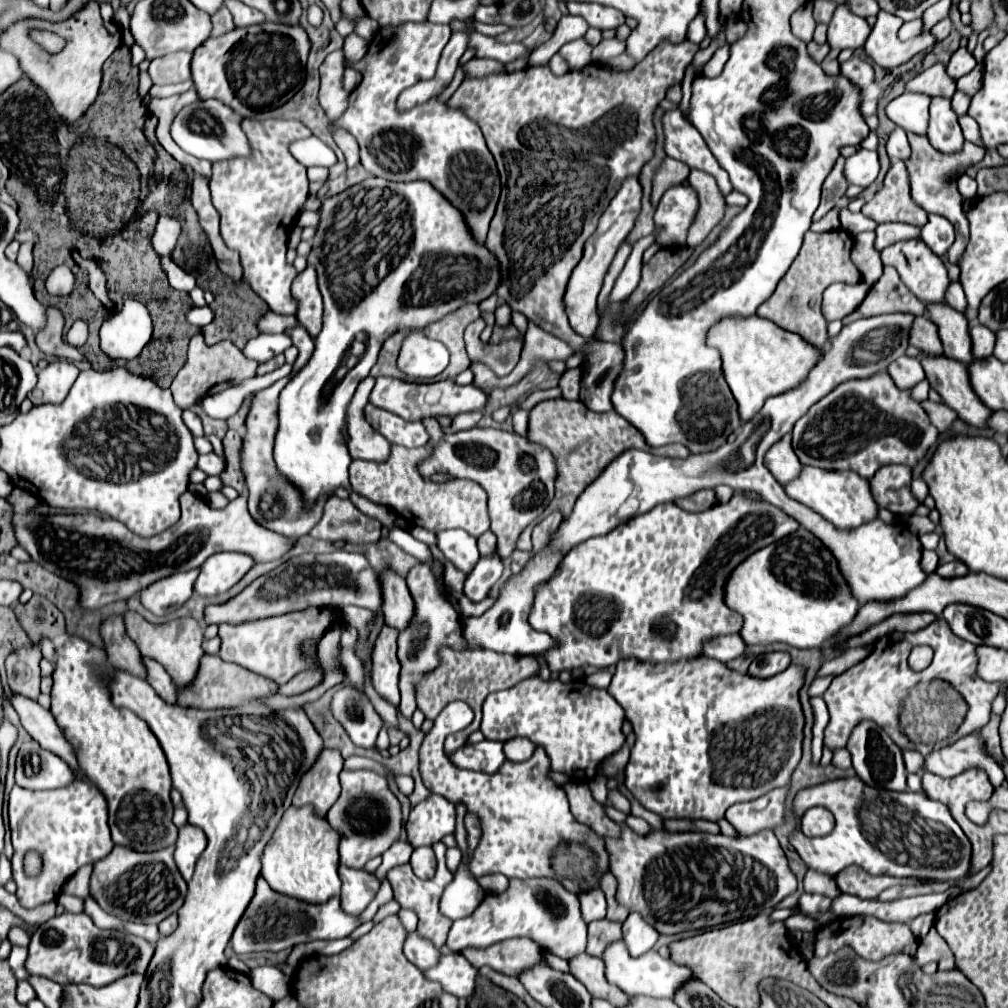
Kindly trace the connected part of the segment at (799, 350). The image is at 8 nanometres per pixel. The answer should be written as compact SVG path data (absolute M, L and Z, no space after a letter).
M756 314L752 316L726 316L718 320L706 334L706 344L716 348L722 356L724 378L738 402L742 422L748 422L768 396L776 396L792 386L798 386L808 370L818 362L820 352L804 342L800 336L778 328Z

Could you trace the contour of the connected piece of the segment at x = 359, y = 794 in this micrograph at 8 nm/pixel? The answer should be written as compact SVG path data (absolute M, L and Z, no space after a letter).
M342 770L342 794L328 810L326 818L332 828L342 836L340 862L350 868L364 868L370 858L384 854L392 842L398 840L402 830L402 814L396 796L388 788L388 780L372 770Z

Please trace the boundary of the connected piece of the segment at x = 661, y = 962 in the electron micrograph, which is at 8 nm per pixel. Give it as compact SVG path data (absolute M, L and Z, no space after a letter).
M622 940L608 944L600 958L604 960L608 982L618 986L628 996L642 994L642 996L650 996L650 998L672 998L672 994L676 992L676 986L680 986L682 982L692 978L692 972L688 968L678 966L678 964L670 962L668 958L662 958L656 950L648 950L646 954L636 956L636 958L630 956Z

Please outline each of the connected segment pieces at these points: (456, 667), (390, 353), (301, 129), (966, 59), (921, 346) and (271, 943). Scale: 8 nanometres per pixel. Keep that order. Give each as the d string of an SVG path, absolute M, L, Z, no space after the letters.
M442 648L440 656L442 656L440 666L434 672L430 672L420 682L416 700L418 700L418 708L430 720L434 720L444 710L444 706L448 702L454 702L454 700L462 700L462 702L466 702L474 710L472 724L468 728L452 734L452 750L458 750L460 746L464 746L466 740L468 740L468 736L474 730L478 730L480 718L482 718L480 716L480 708L482 708L482 702L486 700L488 694L504 690L504 688L512 688L520 680L526 680L526 678L538 674L538 666L536 666L536 660L532 656L496 654L492 650L480 650L480 648L466 650L466 652L456 652L456 650L450 650L450 648Z
M394 334L392 338L388 338L380 350L378 362L372 368L372 376L394 376L394 378L402 378L398 374L398 366L396 366L396 358L398 358L398 344L400 344L402 336Z
M242 120L250 142L250 154L216 162L212 168L212 204L220 214L220 234L230 250L240 254L244 278L266 300L276 314L296 314L290 284L296 278L292 264L286 264L286 240L300 206L308 198L306 168L290 154L290 144L310 138L312 132L298 120Z
M958 48L958 50L952 54L950 64L948 64L946 70L948 70L948 76L950 76L950 78L958 80L958 78L962 78L964 74L968 74L974 66L976 66L974 56L972 56L966 48Z
M926 316L914 318L908 334L910 334L910 338L908 338L910 344L916 346L918 350L922 350L926 354L932 354L932 356L942 354L942 344L940 344L940 338L938 338L938 330Z
M258 876L256 894L248 904L244 916L240 918L232 934L230 946L238 956L250 954L250 952L262 952L262 950L280 952L308 940L346 938L356 926L358 926L358 920L340 908L338 898L330 898L324 904L308 904L272 890L268 882L262 876Z

